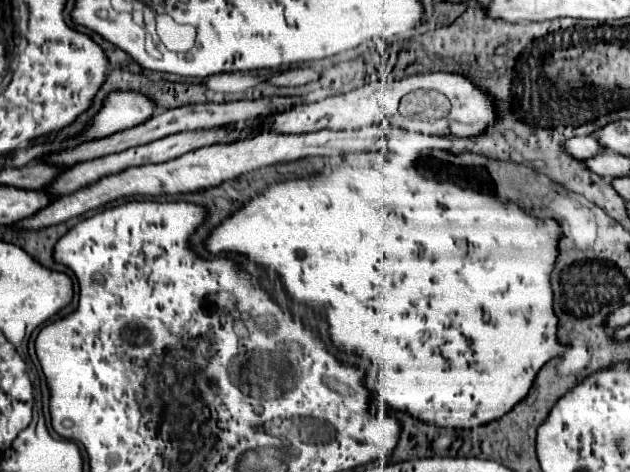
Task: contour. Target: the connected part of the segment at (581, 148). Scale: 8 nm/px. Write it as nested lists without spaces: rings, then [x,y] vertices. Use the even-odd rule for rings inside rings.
[[[575,136],[575,138],[567,140],[567,150],[571,152],[571,156],[575,156],[579,160],[589,160],[589,158],[597,156],[599,152],[603,152],[603,146],[593,136]]]

